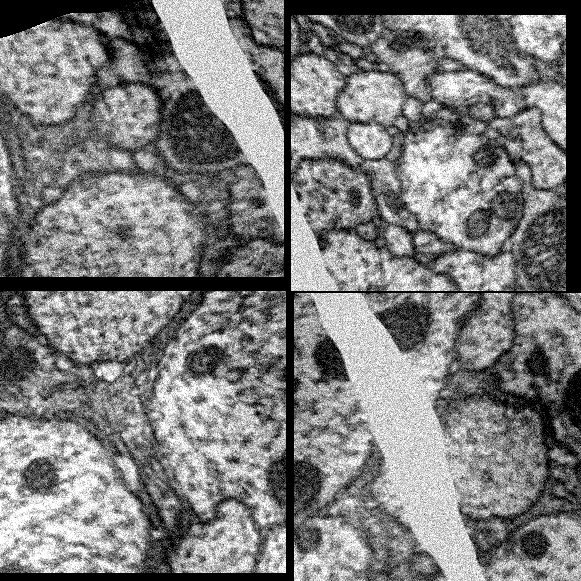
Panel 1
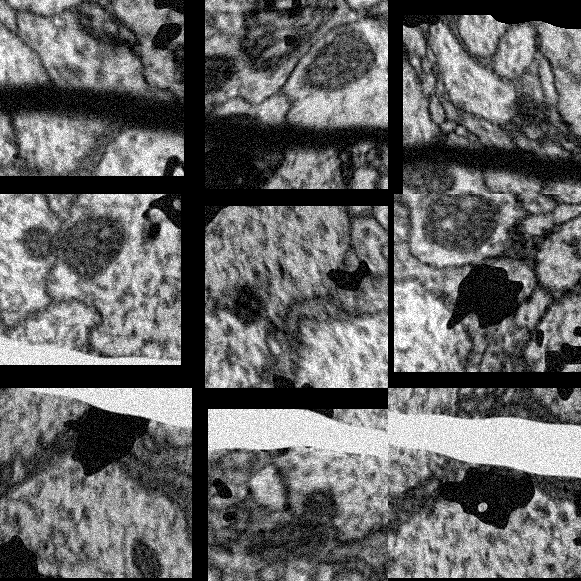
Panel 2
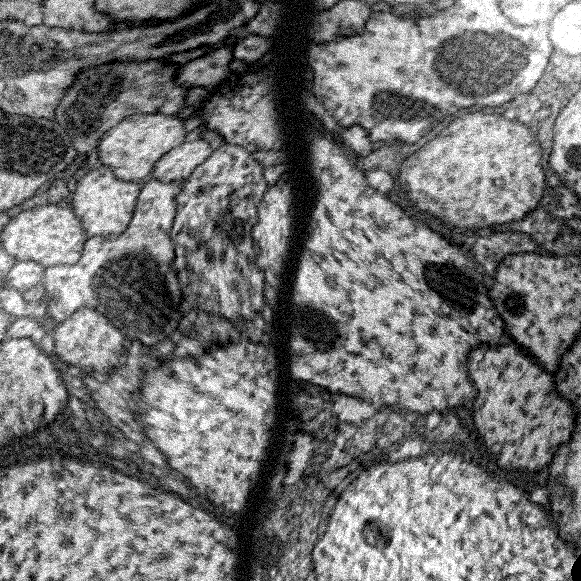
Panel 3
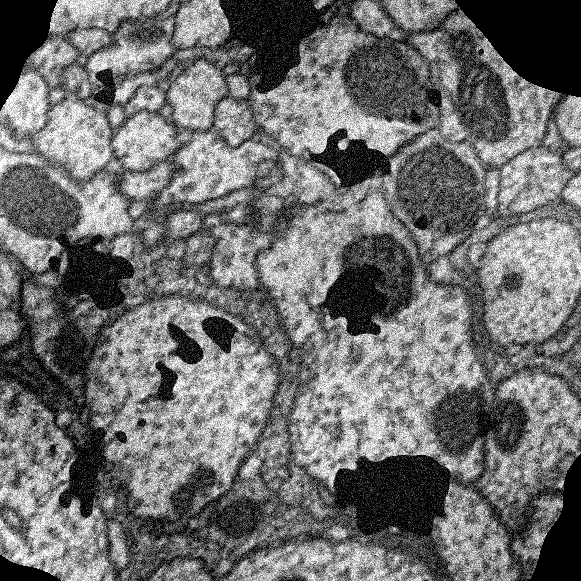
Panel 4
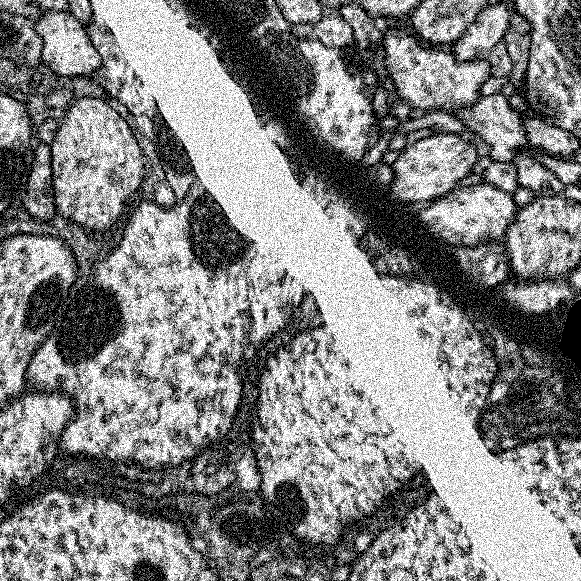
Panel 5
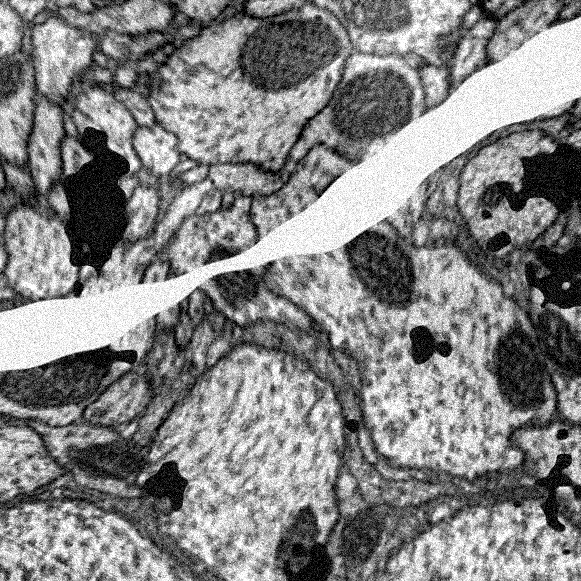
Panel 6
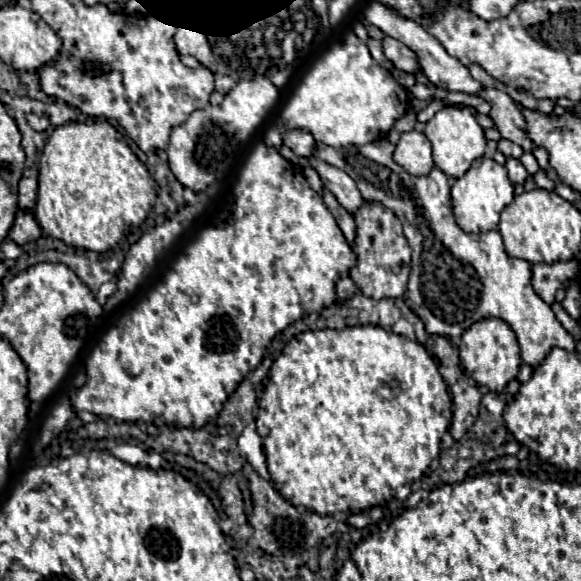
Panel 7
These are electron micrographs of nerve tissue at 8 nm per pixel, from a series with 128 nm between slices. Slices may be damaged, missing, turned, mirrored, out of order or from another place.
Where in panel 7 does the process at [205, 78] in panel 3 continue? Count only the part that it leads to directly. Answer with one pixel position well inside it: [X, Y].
[445, 72]

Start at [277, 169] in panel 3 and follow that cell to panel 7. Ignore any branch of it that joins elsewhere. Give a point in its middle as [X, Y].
[346, 224]

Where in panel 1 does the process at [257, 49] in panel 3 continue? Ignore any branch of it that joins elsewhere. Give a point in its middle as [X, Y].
[482, 112]

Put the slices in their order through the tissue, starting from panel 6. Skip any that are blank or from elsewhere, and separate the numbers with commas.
6, 4, 5, 2, 7, 1, 3

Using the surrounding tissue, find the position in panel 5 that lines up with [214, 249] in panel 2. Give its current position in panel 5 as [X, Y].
[200, 313]

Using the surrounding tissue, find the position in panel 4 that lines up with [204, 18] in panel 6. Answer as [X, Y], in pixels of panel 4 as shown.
[338, 8]

